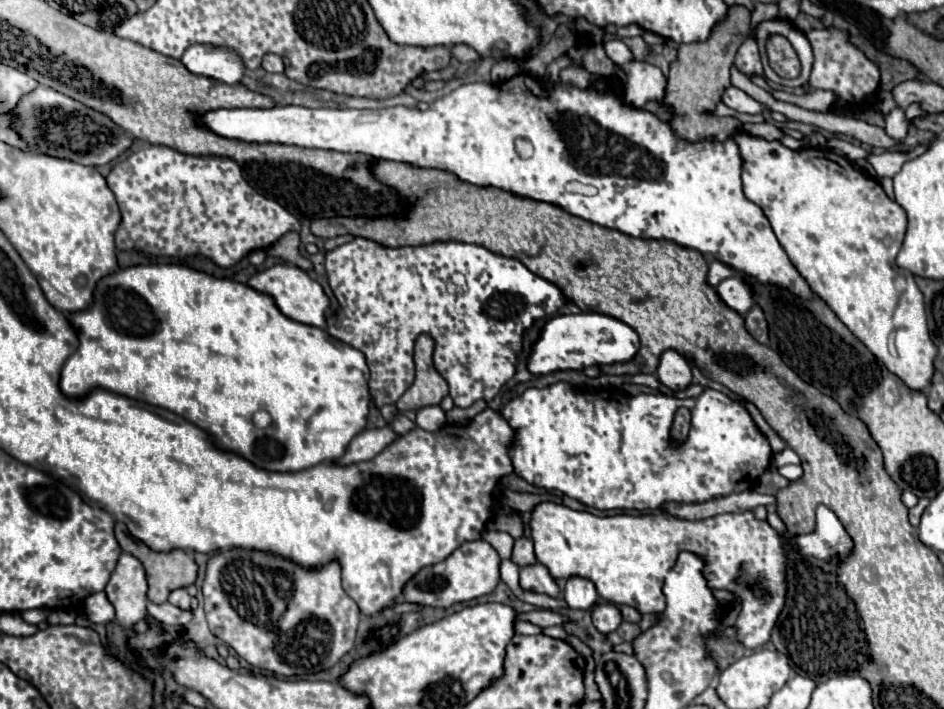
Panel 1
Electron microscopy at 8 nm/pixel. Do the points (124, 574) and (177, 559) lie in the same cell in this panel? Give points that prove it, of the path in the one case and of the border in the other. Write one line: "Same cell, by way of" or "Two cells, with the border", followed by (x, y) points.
Two cells, with the border (123, 551), (132, 554), (132, 556), (135, 556), (142, 563), (147, 578), (147, 597), (149, 598), (149, 601)

